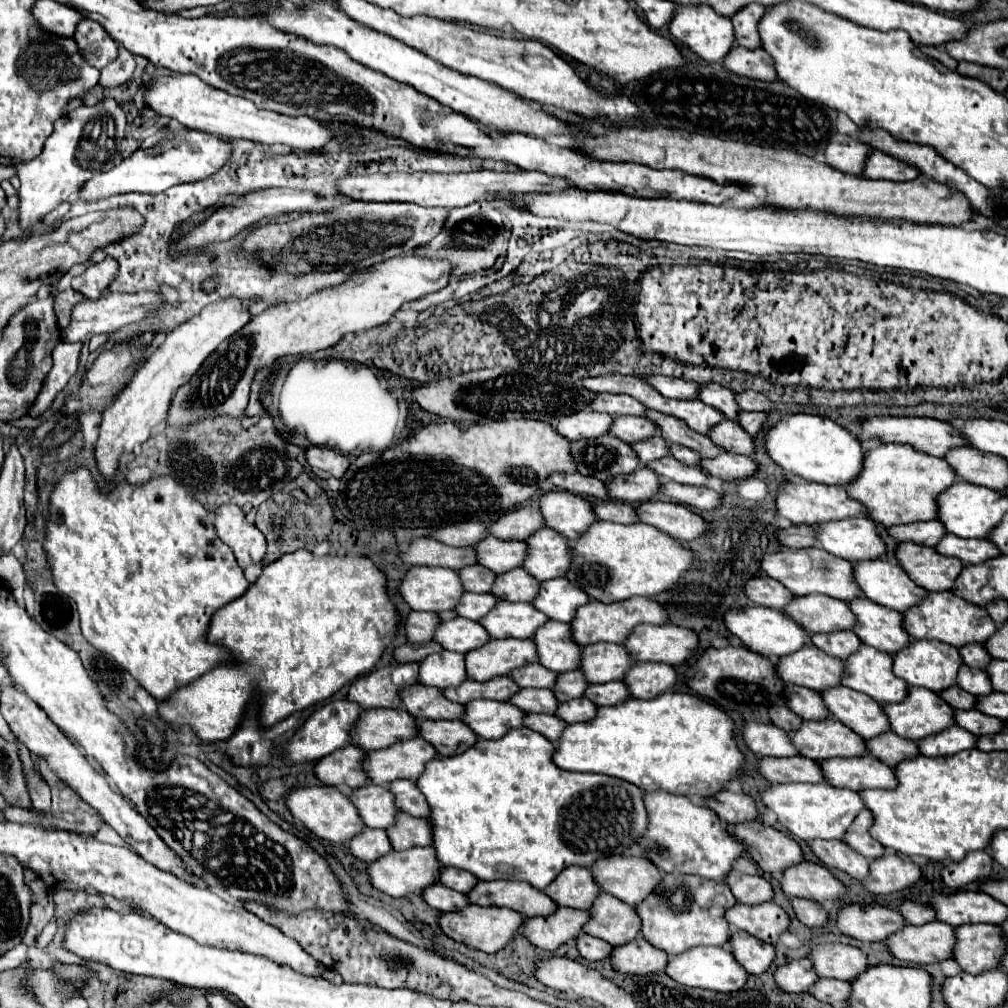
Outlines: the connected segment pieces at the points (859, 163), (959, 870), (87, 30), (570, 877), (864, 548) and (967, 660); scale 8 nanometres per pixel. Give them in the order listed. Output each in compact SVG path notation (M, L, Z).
M833 135L833 139L829 139L823 155L825 155L825 163L841 173L851 173L851 175L859 175L863 169L863 161L869 153L869 147L849 135Z
M973 851L963 861L951 863L943 869L943 881L951 889L965 889L971 883L987 881L993 873L993 857L987 851Z
M81 19L81 23L77 23L77 31L73 39L83 59L97 69L103 69L107 63L111 63L117 57L117 43L97 21Z
M567 867L561 875L545 889L545 893L563 907L589 911L597 895L601 895L601 887L593 879L591 871L585 867Z
M869 517L831 521L815 529L819 547L851 563L887 555L887 545L879 535L875 521L871 521Z
M973 643L969 647L961 647L959 653L963 657L963 663L969 667L975 667L975 669L987 669L989 667L991 655L989 655L989 651L985 651L983 645Z

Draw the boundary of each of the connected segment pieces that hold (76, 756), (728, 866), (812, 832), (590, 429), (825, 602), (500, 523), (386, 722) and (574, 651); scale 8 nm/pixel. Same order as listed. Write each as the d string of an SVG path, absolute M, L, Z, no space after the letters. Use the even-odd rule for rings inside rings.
M7 685L5 689L1 689L1 713L5 717L5 721L9 723L13 735L17 737L17 741L21 745L25 745L31 753L39 755L41 759L47 761L49 769L61 779L65 781L83 801L87 801L95 813L107 821L107 825L111 825L119 835L121 839L135 847L135 851L149 863L157 865L159 869L163 871L169 871L177 877L183 877L183 879L189 879L189 871L183 867L181 859L161 841L161 837L155 833L155 829L143 819L143 815L137 813L137 809L117 791L111 789L107 777L97 771L89 759L65 737L65 733L47 717L47 713L37 705L33 703L21 689L13 687L13 685Z
M665 791L645 793L645 805L649 811L649 829L639 839L639 845L643 847L643 855L665 873L679 871L683 875L723 881L733 869L733 863L745 853L745 845L725 829L717 813L689 797L669 795Z
M787 783L787 785L771 785L761 795L763 803L777 813L779 821L803 841L809 839L841 839L849 829L849 823L859 815L865 807L859 793L851 789L837 789L829 783L809 785L809 783Z
M579 411L567 417L561 417L555 429L565 435L571 441L587 439L587 437L601 437L609 433L609 427L613 425L613 417L607 413L597 411Z
M803 595L783 609L789 617L797 619L809 633L833 633L853 629L857 617L849 611L849 603L827 595Z
M523 507L505 513L495 523L489 525L489 533L507 539L507 541L523 541L533 535L533 531L539 531L545 527L545 519L541 519L539 507Z
M365 709L353 731L353 743L365 751L385 749L413 737L417 737L417 721L405 709Z
M547 621L533 637L539 653L539 663L551 671L575 671L581 667L581 645L573 639L569 623Z

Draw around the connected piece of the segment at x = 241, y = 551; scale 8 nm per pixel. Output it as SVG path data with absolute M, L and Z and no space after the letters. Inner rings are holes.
M221 505L215 511L215 531L223 543L231 547L241 569L263 561L267 551L265 535L255 525L249 525L237 505Z

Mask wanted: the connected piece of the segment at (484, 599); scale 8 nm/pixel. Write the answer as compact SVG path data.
M465 593L459 601L459 605L455 607L455 611L461 615L461 617L467 617L467 619L473 619L473 621L479 621L483 619L501 599L497 599L497 595L491 595L491 593Z

